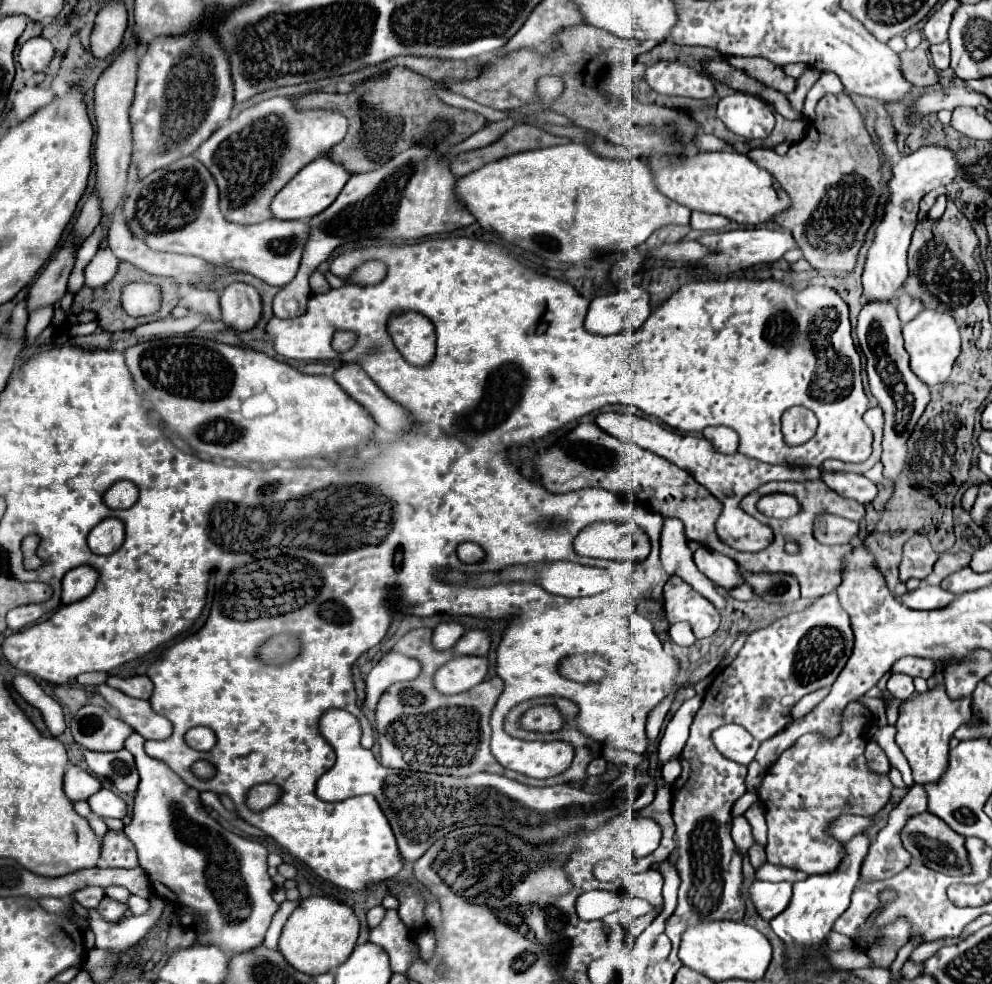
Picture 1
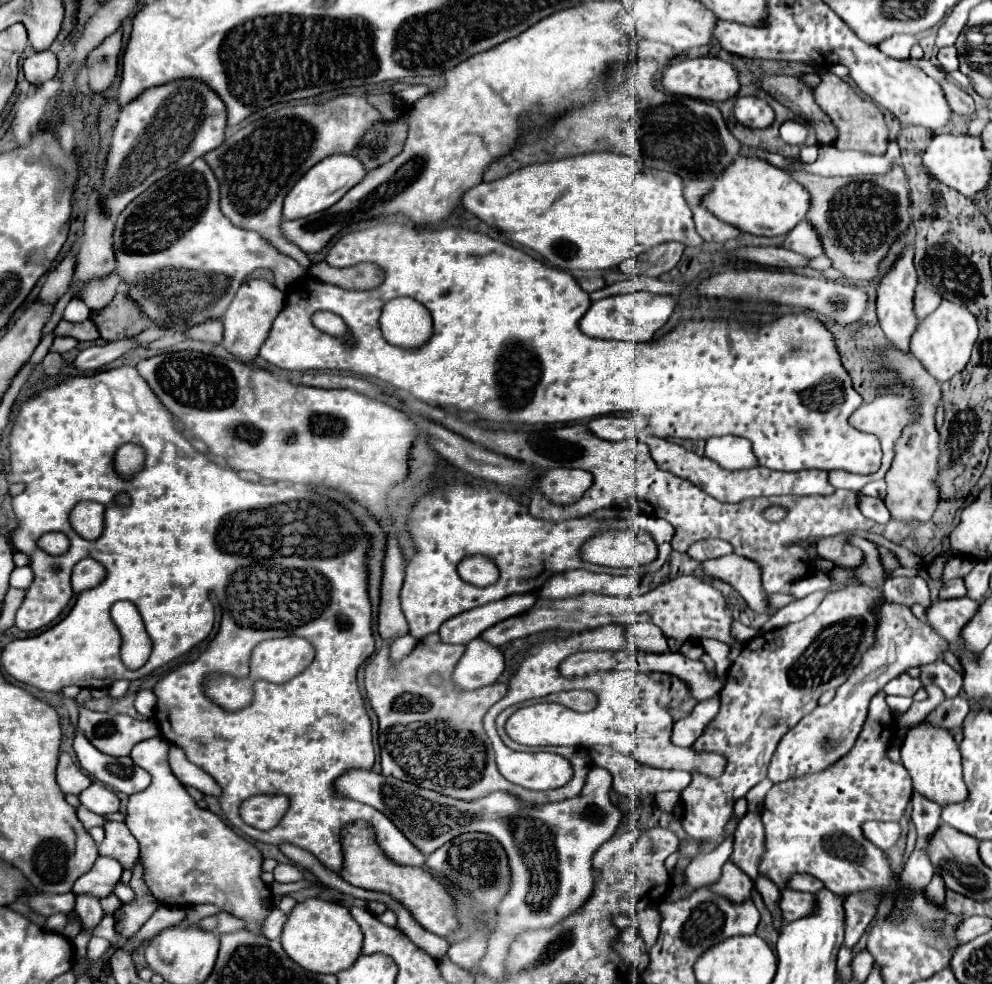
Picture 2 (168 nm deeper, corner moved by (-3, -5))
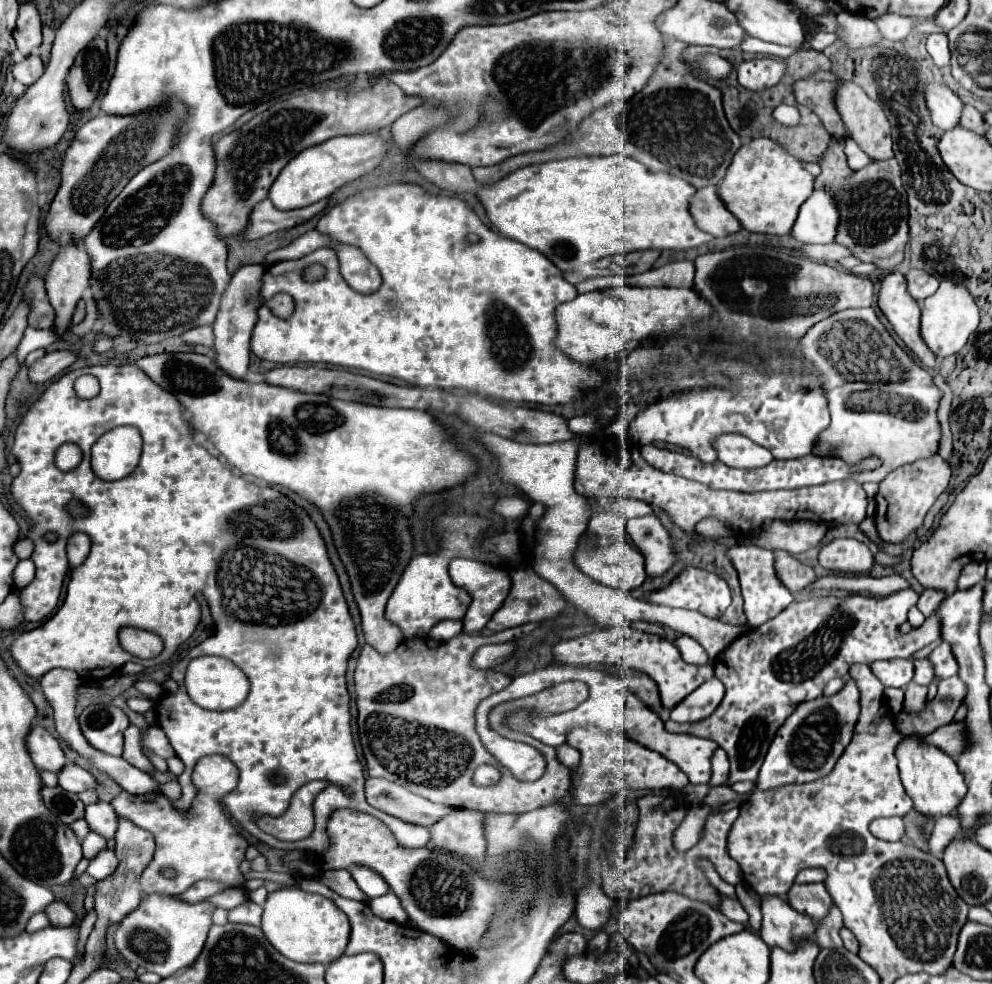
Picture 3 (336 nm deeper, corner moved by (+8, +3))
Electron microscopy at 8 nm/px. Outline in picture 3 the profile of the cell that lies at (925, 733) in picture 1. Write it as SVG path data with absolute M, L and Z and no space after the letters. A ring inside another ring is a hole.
M907 737L903 739L897 749L897 761L899 761L899 771L901 771L901 783L907 791L907 795L913 799L913 807L917 813L927 815L927 817L937 817L937 815L949 815L955 811L955 807L961 803L963 795L967 793L967 785L955 765L955 761L947 755L941 753L935 745L925 745L921 737Z

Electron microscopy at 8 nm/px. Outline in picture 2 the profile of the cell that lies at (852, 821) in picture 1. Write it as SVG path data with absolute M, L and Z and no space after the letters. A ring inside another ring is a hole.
M878 821L864 823L864 835L882 851L888 851L900 839L900 833L902 833L900 823L878 823Z

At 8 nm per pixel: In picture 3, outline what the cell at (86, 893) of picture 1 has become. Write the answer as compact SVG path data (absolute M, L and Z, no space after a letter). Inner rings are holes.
M89 833L89 835L83 839L83 857L91 861L91 859L97 857L97 853L99 853L101 849L105 849L105 847L107 847L107 841L105 841L101 835Z

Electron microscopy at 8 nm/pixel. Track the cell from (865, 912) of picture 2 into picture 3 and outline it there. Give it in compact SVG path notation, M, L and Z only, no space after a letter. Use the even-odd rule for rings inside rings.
M833 905L829 909L829 913L817 923L817 931L815 931L815 941L819 947L829 947L829 949L837 949L843 947L841 935L839 931L843 929L843 917L841 911L837 909L837 905Z

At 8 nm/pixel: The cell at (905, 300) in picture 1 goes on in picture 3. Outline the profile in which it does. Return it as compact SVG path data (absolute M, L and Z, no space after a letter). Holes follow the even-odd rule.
M911 269L907 271L907 283L909 283L909 295L921 303L925 297L933 295L939 287L939 281L933 277L933 275L927 275L923 271L917 271L917 269Z

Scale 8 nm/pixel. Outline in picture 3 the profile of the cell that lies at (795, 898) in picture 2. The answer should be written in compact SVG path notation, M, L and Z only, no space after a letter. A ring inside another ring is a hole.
M809 883L809 885L791 885L787 899L785 899L793 909L799 913L805 913L813 921L819 921L825 917L829 907L833 905L833 899L829 897L827 889L823 883Z

